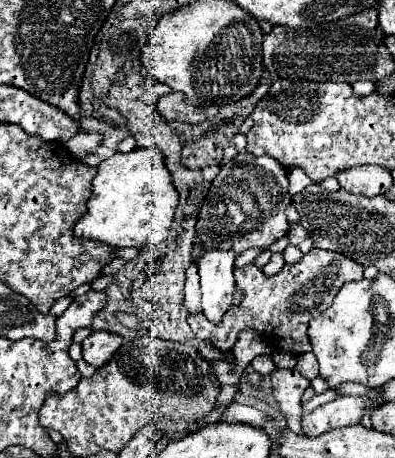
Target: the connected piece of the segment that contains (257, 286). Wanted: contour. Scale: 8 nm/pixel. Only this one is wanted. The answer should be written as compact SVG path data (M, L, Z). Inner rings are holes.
M313 247L309 253L303 255L299 263L283 265L283 269L273 277L265 275L255 265L235 269L237 291L243 297L241 303L231 305L231 309L223 315L219 325L213 325L209 319L205 319L201 311L189 313L187 323L193 329L197 339L209 341L223 353L231 351L231 347L237 343L237 337L243 329L255 329L262 335L271 337L273 346L301 355L301 353L311 351L309 341L307 341L307 329L309 329L311 317L319 315L321 311L325 311L325 307L329 307L329 303L333 301L333 295L339 291L343 283L359 281L361 277L363 277L363 267L355 263L353 259L337 251L325 251L325 249ZM287 337L289 340L291 338L289 343L285 343Z

